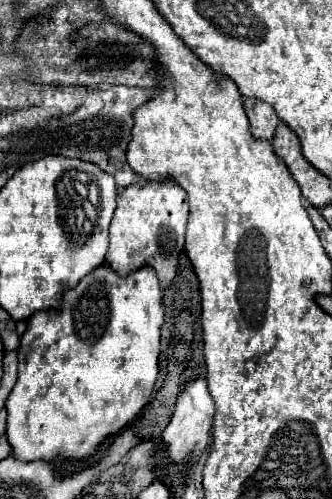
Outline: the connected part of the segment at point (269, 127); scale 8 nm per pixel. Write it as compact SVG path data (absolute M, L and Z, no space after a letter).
M243 99L243 107L249 119L249 129L255 139L271 141L275 137L275 129L279 125L279 117L271 105L255 99Z

